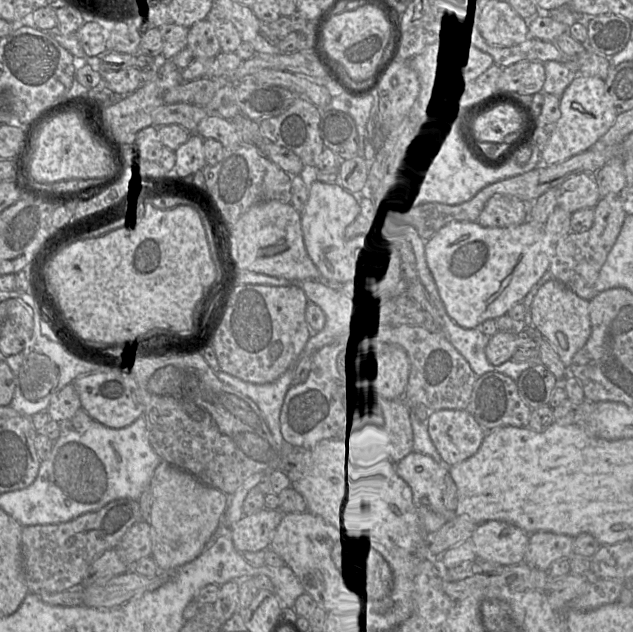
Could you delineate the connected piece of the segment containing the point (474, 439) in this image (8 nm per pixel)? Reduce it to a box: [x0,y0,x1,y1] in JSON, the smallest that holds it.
[427,409,486,465]

